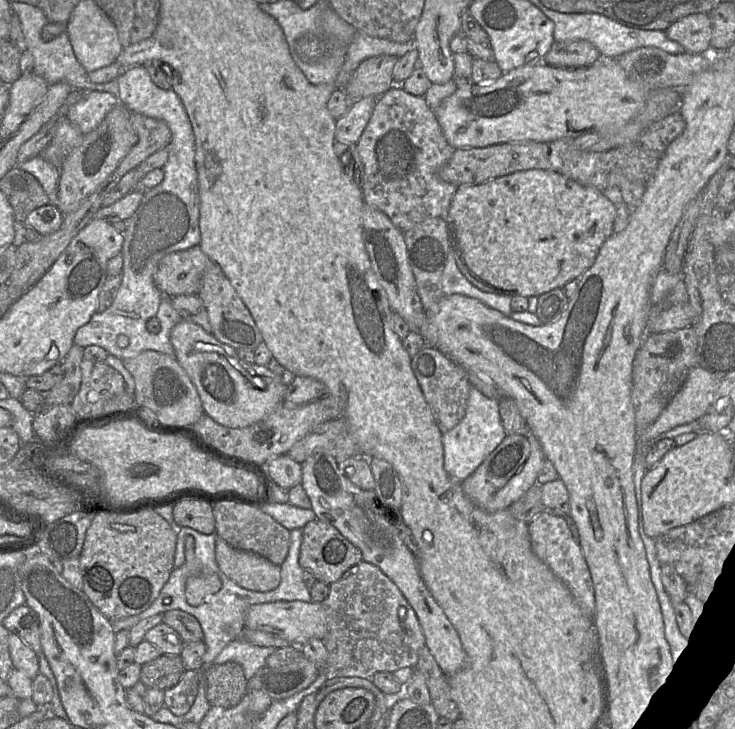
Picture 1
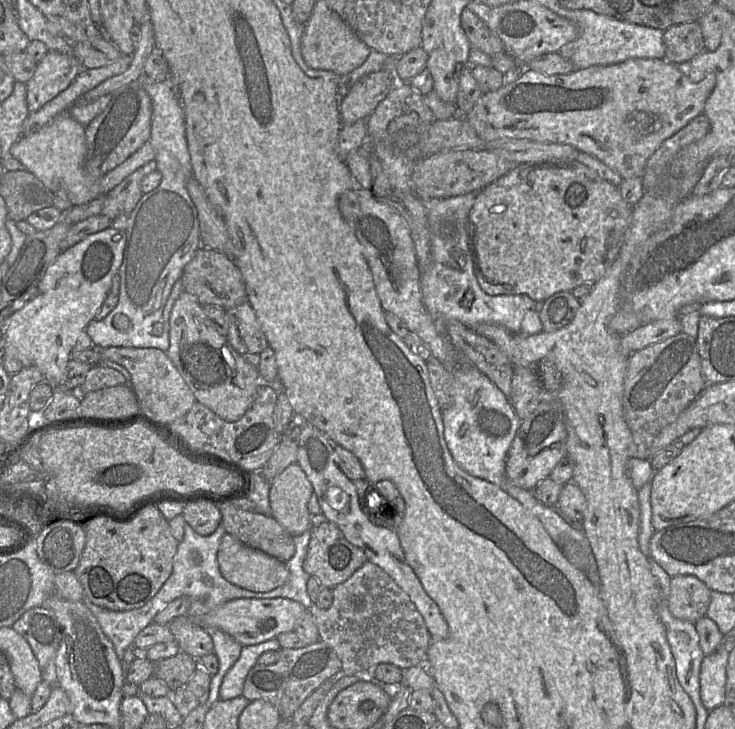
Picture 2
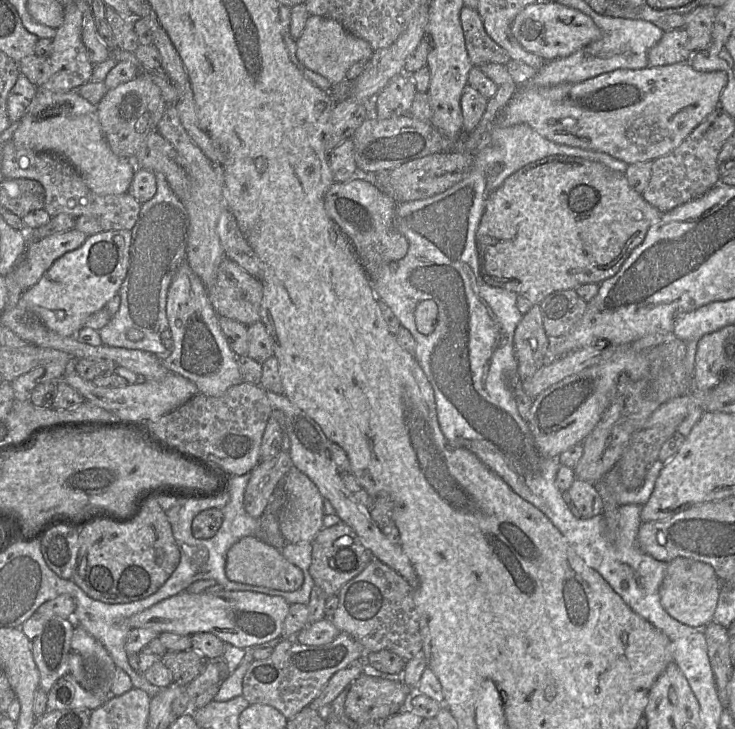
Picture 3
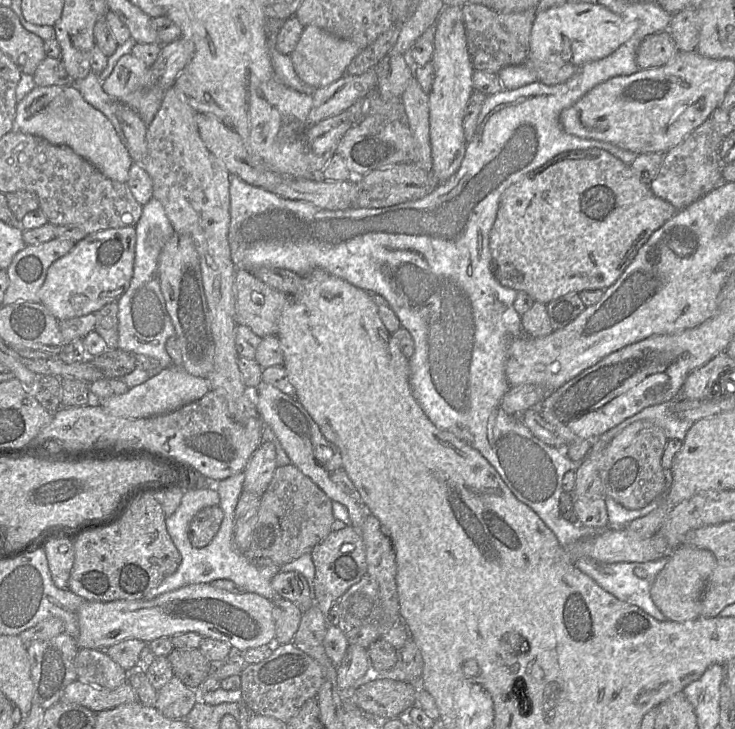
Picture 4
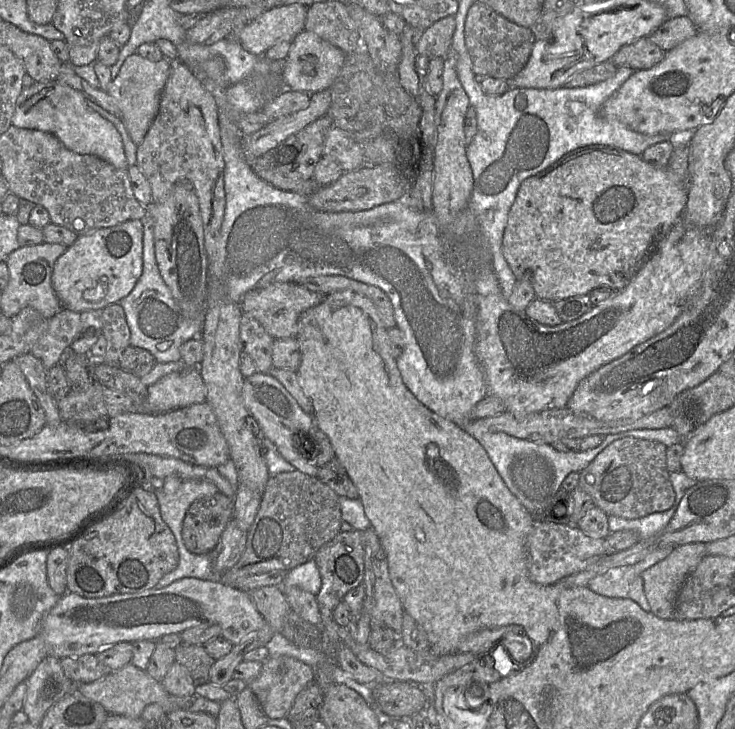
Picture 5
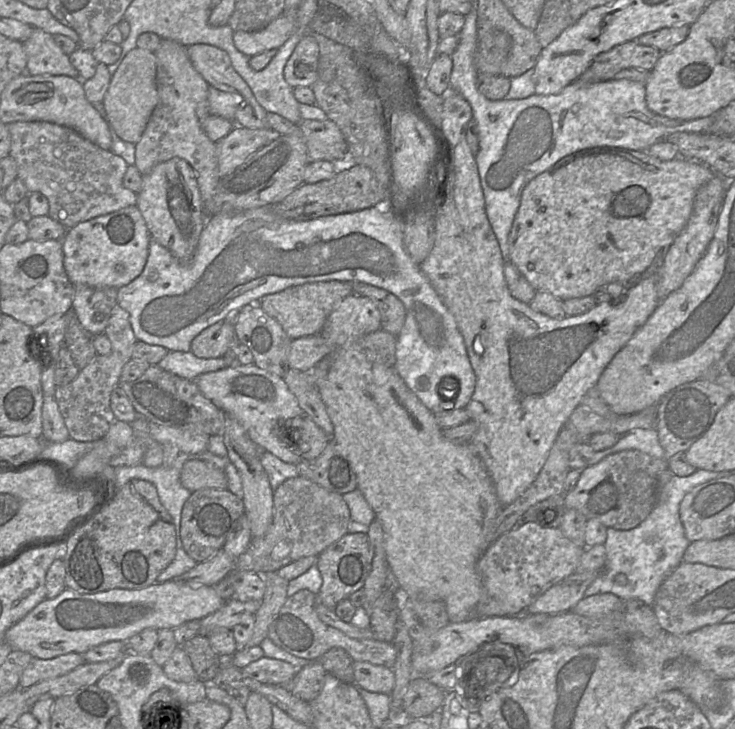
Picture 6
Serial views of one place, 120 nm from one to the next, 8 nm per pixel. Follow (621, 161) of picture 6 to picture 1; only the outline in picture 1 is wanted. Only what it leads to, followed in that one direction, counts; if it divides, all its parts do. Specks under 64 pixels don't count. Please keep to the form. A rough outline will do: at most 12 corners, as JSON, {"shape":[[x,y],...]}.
{"shape":[[529,169],[459,186],[458,268],[512,297],[561,289],[614,233],[603,191]]}

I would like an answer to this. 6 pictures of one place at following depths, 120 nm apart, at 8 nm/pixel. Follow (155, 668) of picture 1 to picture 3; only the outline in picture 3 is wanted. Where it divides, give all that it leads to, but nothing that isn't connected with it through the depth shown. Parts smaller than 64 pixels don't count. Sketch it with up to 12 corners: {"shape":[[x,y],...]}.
{"shape":[[193,649],[160,657],[172,682],[186,687],[207,661]]}

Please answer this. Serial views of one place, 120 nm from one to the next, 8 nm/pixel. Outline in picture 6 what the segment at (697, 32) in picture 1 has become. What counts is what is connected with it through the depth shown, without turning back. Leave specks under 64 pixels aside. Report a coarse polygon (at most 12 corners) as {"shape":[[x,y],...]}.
{"shape":[[634,41],[595,57],[575,81],[593,85],[621,70],[650,71],[661,52]]}

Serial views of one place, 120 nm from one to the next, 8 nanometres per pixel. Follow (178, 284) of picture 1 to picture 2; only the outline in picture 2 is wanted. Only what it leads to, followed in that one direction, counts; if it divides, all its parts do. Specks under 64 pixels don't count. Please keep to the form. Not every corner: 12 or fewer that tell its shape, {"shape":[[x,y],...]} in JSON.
{"shape":[[199,248],[183,290],[226,310],[247,301],[233,258]]}

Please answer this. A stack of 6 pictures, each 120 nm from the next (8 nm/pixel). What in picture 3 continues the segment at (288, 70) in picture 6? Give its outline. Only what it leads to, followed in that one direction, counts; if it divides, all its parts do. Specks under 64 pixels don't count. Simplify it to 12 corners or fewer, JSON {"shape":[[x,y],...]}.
{"shape":[[310,15],[296,57],[332,85],[369,60],[371,45]]}

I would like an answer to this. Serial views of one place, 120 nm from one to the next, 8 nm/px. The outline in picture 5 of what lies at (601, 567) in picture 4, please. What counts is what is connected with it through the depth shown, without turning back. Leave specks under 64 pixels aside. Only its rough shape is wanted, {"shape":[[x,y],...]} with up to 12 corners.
{"shape":[[660,547],[636,564],[612,568],[588,587],[609,598],[633,600],[649,612],[642,574],[674,548]]}

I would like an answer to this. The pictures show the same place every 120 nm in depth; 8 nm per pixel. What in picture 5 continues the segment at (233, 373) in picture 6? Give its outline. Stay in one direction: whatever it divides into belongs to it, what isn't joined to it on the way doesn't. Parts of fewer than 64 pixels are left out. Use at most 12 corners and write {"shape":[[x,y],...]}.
{"shape":[[269,373],[244,378],[246,408],[296,470],[317,477],[307,414]]}

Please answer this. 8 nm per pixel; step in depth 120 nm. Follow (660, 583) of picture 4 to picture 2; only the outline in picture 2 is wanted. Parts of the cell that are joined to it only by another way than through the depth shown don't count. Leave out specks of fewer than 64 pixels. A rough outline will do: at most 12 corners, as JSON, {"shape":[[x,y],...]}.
{"shape":[[692,575],[671,577],[667,605],[695,623],[706,616],[711,590]]}

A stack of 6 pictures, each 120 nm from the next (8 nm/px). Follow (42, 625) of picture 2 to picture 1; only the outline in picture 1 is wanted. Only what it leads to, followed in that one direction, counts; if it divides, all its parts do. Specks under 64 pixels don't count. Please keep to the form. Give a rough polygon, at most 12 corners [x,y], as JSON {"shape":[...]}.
{"shape":[[29,606],[15,608],[2,624],[43,653],[39,618]]}

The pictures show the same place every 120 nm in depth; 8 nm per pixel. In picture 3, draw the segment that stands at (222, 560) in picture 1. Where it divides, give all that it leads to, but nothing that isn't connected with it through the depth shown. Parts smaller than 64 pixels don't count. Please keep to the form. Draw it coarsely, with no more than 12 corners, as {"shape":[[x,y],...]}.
{"shape":[[255,536],[226,556],[233,582],[284,592],[304,581],[300,568]]}

